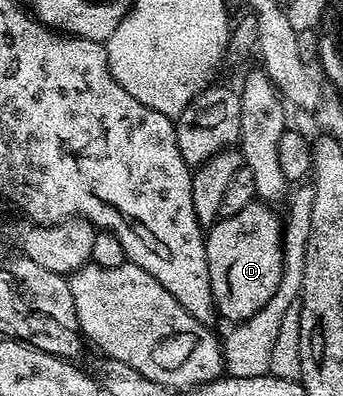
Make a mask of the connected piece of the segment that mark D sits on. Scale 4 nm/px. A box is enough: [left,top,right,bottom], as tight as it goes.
[205,203,283,324]

